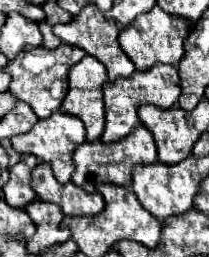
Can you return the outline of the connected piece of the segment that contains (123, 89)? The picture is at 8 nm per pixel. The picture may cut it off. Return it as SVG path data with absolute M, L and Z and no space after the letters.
M155 64L147 72L133 72L129 78L117 78L115 82L103 84L103 100L105 100L107 122L105 122L105 132L101 136L101 142L111 144L111 142L123 140L127 134L131 134L139 126L137 110L141 106L153 104L153 106L165 110L165 108L175 106L179 94L181 94L181 90L179 90L177 68L169 66L169 64Z

